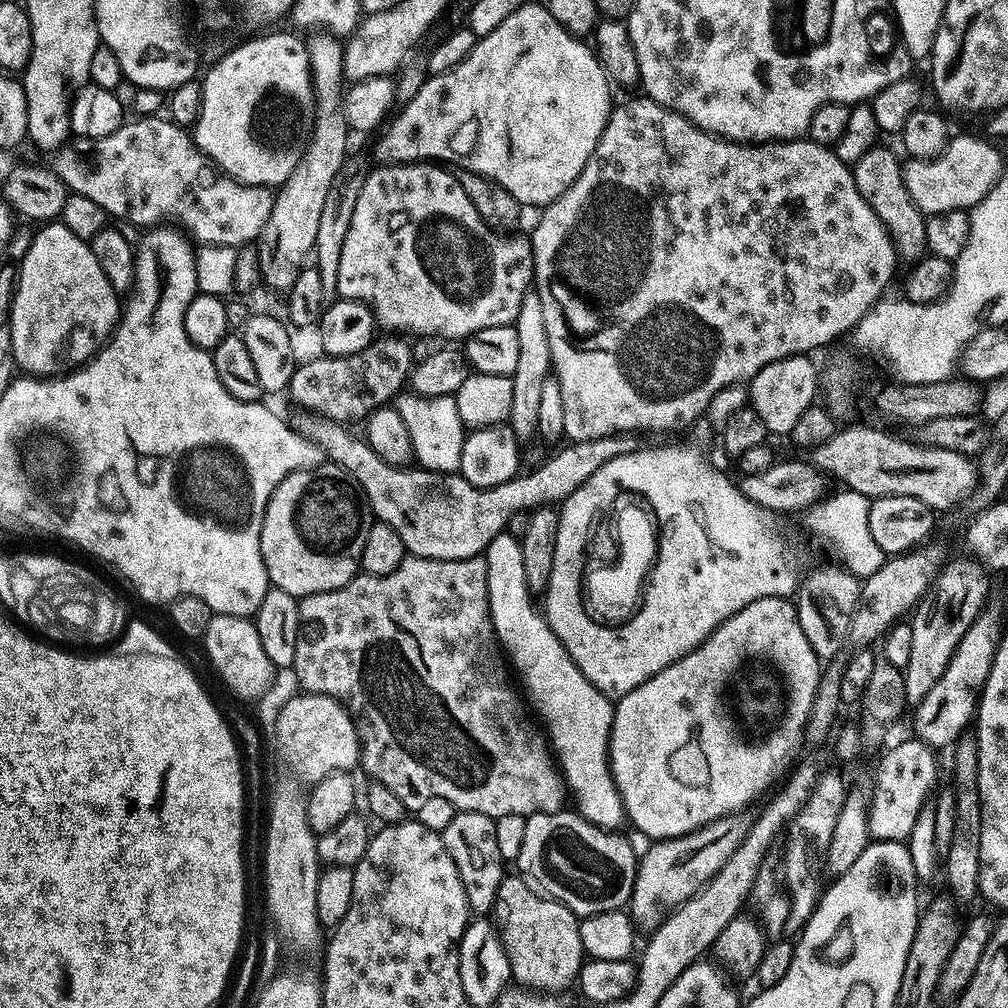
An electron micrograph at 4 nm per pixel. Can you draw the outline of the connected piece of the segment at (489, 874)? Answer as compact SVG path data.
M457 811L442 833L446 850L450 858L454 858L454 866L458 866L458 874L466 890L468 907L476 914L488 914L495 909L498 886L506 875L506 861L498 850L495 826L495 819L486 814Z

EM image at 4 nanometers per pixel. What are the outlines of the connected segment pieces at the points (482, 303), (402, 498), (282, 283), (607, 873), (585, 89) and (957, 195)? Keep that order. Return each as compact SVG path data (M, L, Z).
M439 163L386 164L373 167L373 169L368 177L363 177L358 202L354 202L354 218L350 218L350 230L346 230L346 242L342 242L342 258L338 258L336 296L345 300L361 300L363 304L367 304L375 313L381 329L395 330L400 334L404 333L404 330L412 330L420 336L445 336L448 339L445 341L448 342L463 341L478 330L490 326L512 324L515 316L520 312L520 307L524 304L524 295L527 294L528 288L530 292L534 284L531 239L524 238L522 240L514 238L515 236L507 238L488 228L486 222L482 222L478 210L474 210L474 202L470 202L470 198L466 198L466 190L462 190L455 175Z
M314 414L303 418L305 420L298 424L300 435L306 440L313 440L331 463L352 475L352 479L359 484L361 492L367 498L373 517L379 523L393 528L398 538L402 538L405 549L414 556L425 556L431 560L468 560L471 556L481 555L487 549L488 543L501 535L513 523L514 518L553 502L563 502L567 496L574 494L572 486L544 486L542 482L536 482L531 470L517 474L493 488L475 488L459 474L429 472L419 466L388 464L368 445L363 435L351 436L345 425L326 421Z
M317 111L316 122L310 137L308 151L294 174L275 193L270 218L260 231L260 276L276 292L287 293L298 282L298 274L309 263L318 238L318 222L322 218L322 206L333 195L336 175L344 168L348 156L350 129L344 121L343 111Z
M568 811L536 812L527 817L519 871L578 918L623 909L632 899L638 863L627 835L592 824L579 811Z
M526 2L521 8L514 10L514 14L510 14L510 18L506 18L506 22L502 22L502 26L498 26L498 30L479 37L474 50L470 50L470 54L458 66L454 66L454 70L443 72L437 76L429 75L418 90L418 94L422 94L422 100L438 100L442 94L448 94L448 100L450 100L450 96L454 96L454 102L456 102L456 98L458 100L462 98L464 100L462 106L466 106L464 110L468 110L468 114L472 114L472 112L478 114L478 118L482 122L482 146L484 148L498 146L498 142L508 136L508 168L490 168L490 172L496 174L496 179L506 178L506 187L504 188L510 190L510 194L514 194L514 198L521 206L528 206L528 204L547 206L557 200L576 181L578 174L582 174L586 162L590 162L590 154L594 154L604 133L604 127L608 124L608 118L612 114L614 99L612 100L612 92L608 89L610 87L609 78L595 51L589 45L587 48L584 43L585 41L581 37L566 31L554 18L554 14L550 14L550 10L546 10L539 2Z
M956 136L949 139L940 155L930 160L908 158L903 161L904 181L910 196L925 214L971 210L981 204L1006 171L1004 156L991 139L980 136Z

